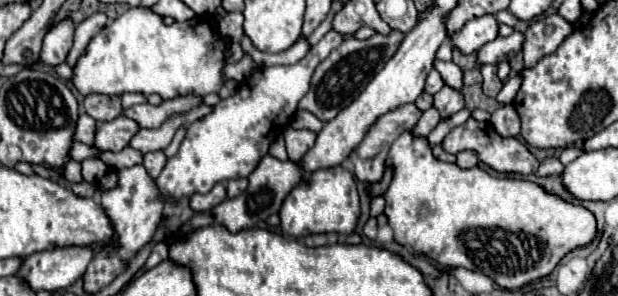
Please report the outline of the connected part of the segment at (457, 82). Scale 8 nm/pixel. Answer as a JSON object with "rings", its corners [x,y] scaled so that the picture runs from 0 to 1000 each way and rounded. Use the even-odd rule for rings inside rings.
{"rings":[[[706,203],[702,209],[702,230],[712,243],[715,270],[735,297],[735,304],[748,304],[748,236],[735,216],[735,209],[715,209],[715,203]]]}

